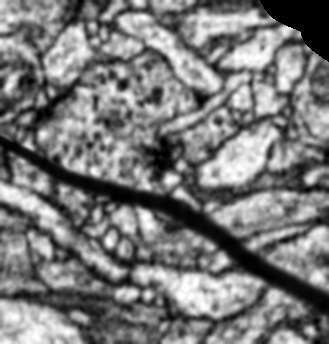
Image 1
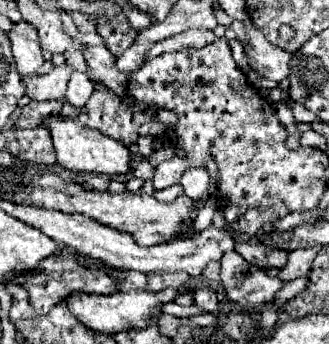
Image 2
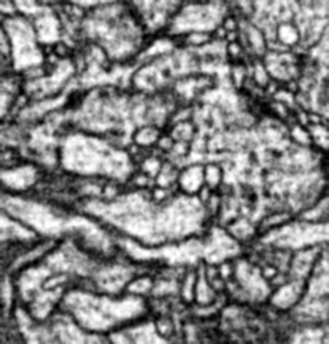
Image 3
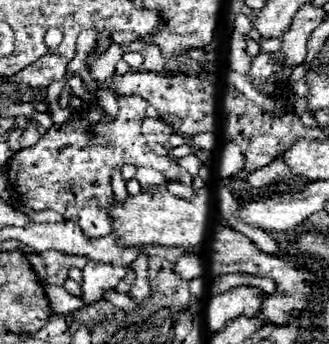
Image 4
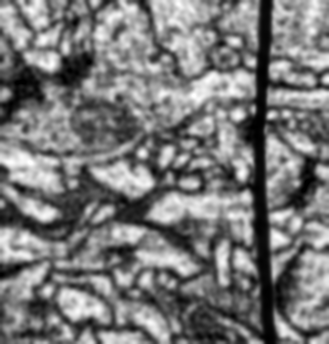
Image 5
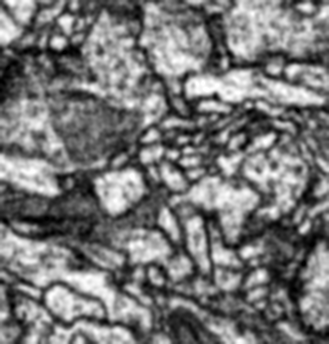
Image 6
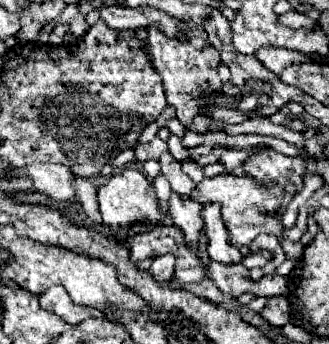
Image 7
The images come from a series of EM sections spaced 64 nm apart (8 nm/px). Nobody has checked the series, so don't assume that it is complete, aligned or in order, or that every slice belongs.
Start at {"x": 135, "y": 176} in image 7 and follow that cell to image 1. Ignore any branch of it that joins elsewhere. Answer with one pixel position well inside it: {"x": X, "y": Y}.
{"x": 237, "y": 162}

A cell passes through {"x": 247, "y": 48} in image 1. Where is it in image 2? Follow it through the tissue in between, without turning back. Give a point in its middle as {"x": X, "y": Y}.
{"x": 53, "y": 39}

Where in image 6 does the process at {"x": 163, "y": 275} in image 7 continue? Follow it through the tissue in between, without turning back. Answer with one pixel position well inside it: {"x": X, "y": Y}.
{"x": 156, "y": 276}

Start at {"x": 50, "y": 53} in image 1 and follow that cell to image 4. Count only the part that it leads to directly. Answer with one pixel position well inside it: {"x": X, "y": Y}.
{"x": 46, "y": 71}

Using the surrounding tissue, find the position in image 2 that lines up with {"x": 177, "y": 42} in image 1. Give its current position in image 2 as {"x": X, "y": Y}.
{"x": 146, "y": 33}

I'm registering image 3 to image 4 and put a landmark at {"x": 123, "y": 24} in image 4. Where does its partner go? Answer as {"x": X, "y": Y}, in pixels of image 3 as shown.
{"x": 218, "y": 23}

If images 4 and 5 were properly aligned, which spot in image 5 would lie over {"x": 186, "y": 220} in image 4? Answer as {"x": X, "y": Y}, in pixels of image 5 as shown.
{"x": 185, "y": 217}

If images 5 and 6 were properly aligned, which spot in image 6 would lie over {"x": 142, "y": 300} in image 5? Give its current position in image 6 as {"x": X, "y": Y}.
{"x": 131, "y": 300}

